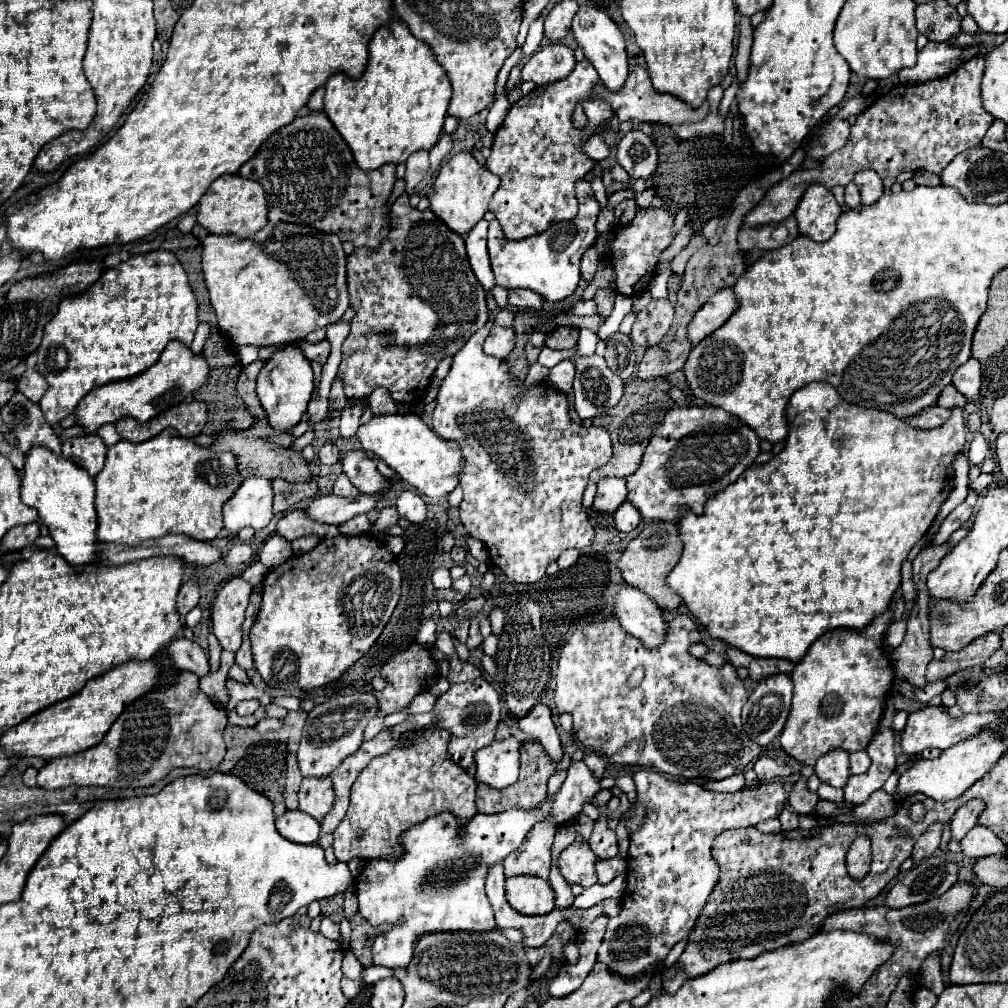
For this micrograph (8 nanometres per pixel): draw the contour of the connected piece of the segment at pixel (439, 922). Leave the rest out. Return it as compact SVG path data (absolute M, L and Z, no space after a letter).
M580 760L574 762L568 768L568 776L562 782L560 790L554 796L546 796L536 808L532 810L506 810L500 814L476 814L466 826L464 834L458 834L454 818L450 814L438 814L436 818L428 818L428 822L416 824L412 830L404 832L402 844L406 846L406 854L396 860L368 860L356 878L356 892L358 892L358 902L360 902L360 914L372 924L372 926L382 926L390 924L392 928L378 936L372 946L372 960L376 966L386 966L386 968L404 968L410 964L412 954L414 954L414 942L422 934L428 932L454 932L454 930L470 930L470 932L488 932L496 928L494 922L494 910L486 898L484 892L484 878L486 872L492 864L504 860L510 852L518 850L522 844L524 836L528 830L542 822L542 820L552 820L556 826L570 824L578 818L586 802L592 802L594 796L602 790L600 778L594 776L592 770Z

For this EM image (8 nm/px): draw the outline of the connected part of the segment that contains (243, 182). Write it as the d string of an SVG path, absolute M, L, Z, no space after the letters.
M228 174L228 176L216 178L210 184L208 192L200 200L196 218L198 218L198 224L204 226L210 234L218 234L218 236L234 234L236 238L252 238L268 222L266 214L268 214L268 206L266 206L266 196L262 186L254 180Z

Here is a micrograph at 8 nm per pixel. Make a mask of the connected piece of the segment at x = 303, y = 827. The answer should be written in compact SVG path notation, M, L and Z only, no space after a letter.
M288 810L286 814L282 814L276 820L276 830L290 842L296 844L316 844L318 836L320 836L320 824L312 818L308 818L308 814L300 812L300 810Z

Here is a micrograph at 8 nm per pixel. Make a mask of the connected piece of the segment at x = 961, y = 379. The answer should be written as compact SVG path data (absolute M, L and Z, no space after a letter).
M970 358L964 366L960 366L952 378L952 386L970 402L976 402L980 410L984 410L980 386L982 386L982 368L980 362Z

